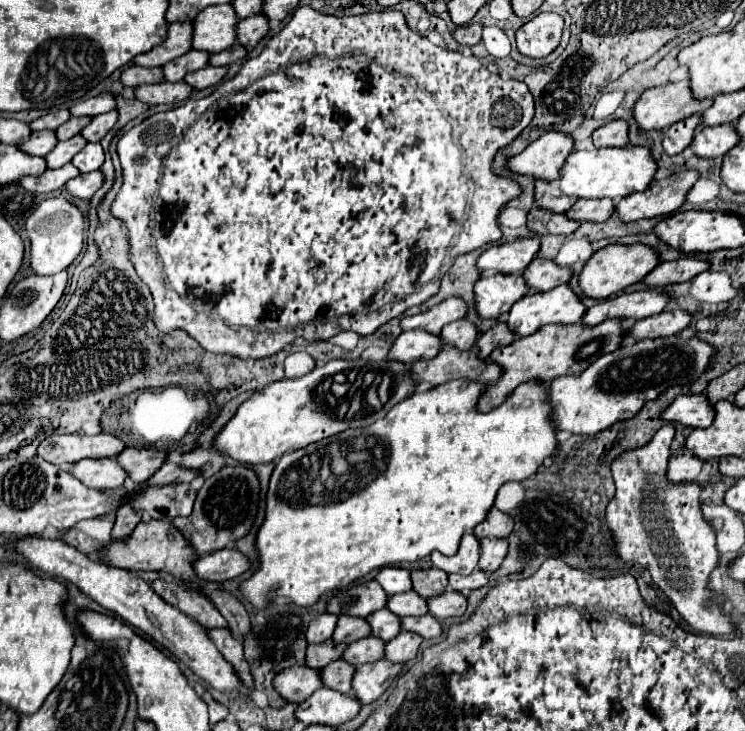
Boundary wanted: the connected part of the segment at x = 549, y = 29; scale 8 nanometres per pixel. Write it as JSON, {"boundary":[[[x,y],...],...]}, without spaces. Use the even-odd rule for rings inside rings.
{"boundary":[[[538,14],[516,32],[516,46],[520,54],[528,58],[544,58],[552,54],[560,44],[562,26],[564,20],[558,14]]]}

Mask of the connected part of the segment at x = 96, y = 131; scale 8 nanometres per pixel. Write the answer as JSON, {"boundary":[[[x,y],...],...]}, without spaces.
{"boundary":[[[110,110],[110,112],[106,112],[106,114],[94,116],[92,122],[82,128],[82,132],[80,132],[82,138],[84,138],[86,142],[100,142],[100,140],[106,136],[106,132],[116,124],[116,120],[118,120],[116,116],[118,116],[116,110]]]}

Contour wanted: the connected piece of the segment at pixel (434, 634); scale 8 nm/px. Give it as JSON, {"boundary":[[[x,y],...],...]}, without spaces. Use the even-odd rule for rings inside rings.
{"boundary":[[[430,614],[418,616],[418,618],[414,618],[414,616],[402,618],[400,624],[402,624],[402,628],[404,628],[406,632],[414,632],[414,634],[422,636],[424,640],[432,640],[432,638],[438,638],[438,636],[442,634],[440,622],[434,620],[434,618],[430,618]]]}

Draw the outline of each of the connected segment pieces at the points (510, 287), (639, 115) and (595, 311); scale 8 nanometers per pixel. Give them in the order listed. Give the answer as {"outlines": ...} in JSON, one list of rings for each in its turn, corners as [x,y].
{"outlines":[[[[494,274],[484,276],[476,284],[476,306],[482,318],[500,318],[510,312],[518,298],[528,294],[528,284],[522,276]]],[[[684,78],[682,82],[648,88],[634,106],[634,118],[642,130],[666,130],[678,120],[684,120],[694,114],[702,114],[710,104],[712,100],[696,100],[690,90],[690,78]]],[[[636,290],[626,292],[618,298],[604,300],[596,306],[592,306],[586,312],[586,318],[582,318],[584,324],[596,326],[608,318],[624,318],[624,320],[642,320],[646,316],[660,314],[668,304],[672,302],[672,294],[664,290]]]]}

